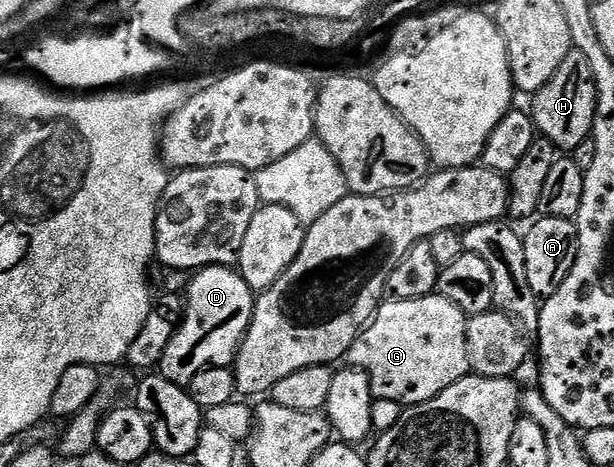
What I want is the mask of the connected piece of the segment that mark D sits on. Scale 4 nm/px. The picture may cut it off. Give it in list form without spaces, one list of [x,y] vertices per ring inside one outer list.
[[[210,265],[193,274],[190,286],[184,289],[184,312],[182,322],[172,335],[162,356],[161,376],[172,383],[189,386],[196,371],[208,367],[231,368],[238,353],[250,316],[254,314],[256,294],[244,283],[237,268],[229,265]]]

